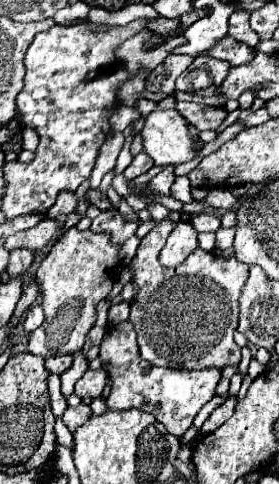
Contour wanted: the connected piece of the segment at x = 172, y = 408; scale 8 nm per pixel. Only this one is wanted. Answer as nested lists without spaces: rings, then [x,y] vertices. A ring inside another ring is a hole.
[[[130,320],[110,326],[108,334],[100,344],[100,360],[106,366],[106,372],[112,378],[112,392],[106,400],[110,410],[130,410],[140,408],[154,414],[170,434],[184,436],[192,426],[194,416],[200,408],[214,398],[216,384],[220,380],[218,368],[206,370],[176,370],[176,368],[158,368],[142,360],[136,344],[136,332]]]

